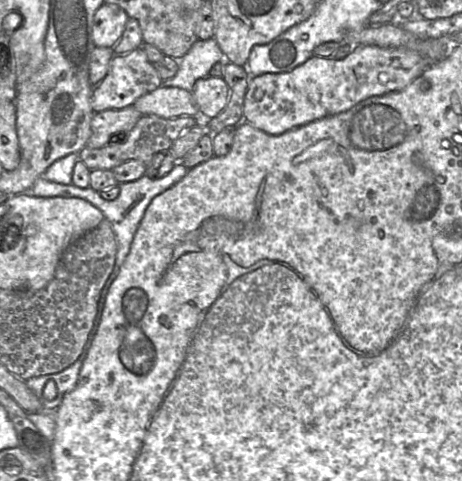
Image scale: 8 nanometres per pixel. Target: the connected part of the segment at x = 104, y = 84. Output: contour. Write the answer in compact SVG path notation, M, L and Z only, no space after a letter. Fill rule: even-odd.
M142 47L127 54L115 55L109 63L104 79L93 88L91 107L94 113L109 109L123 109L141 96L154 91L163 84L155 66L151 63Z

